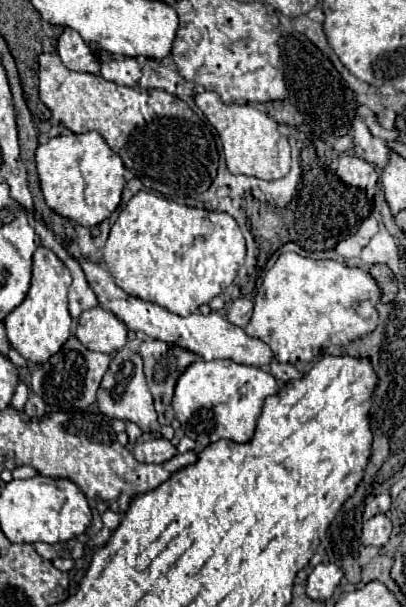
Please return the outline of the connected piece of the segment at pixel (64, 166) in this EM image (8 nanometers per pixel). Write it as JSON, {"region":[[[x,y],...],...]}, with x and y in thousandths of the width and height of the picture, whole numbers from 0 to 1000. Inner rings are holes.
{"region":[[[239,216],[204,222],[165,219],[121,229],[86,249],[86,269],[111,334],[150,357],[204,374],[234,374],[264,361],[298,331],[308,305],[303,265],[268,245]]]}

